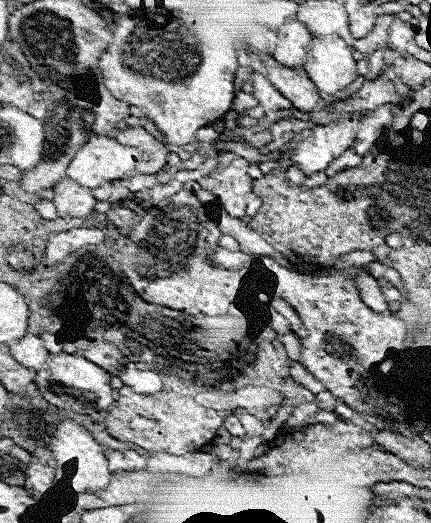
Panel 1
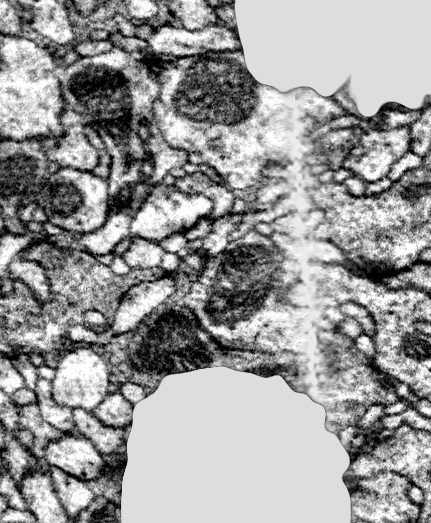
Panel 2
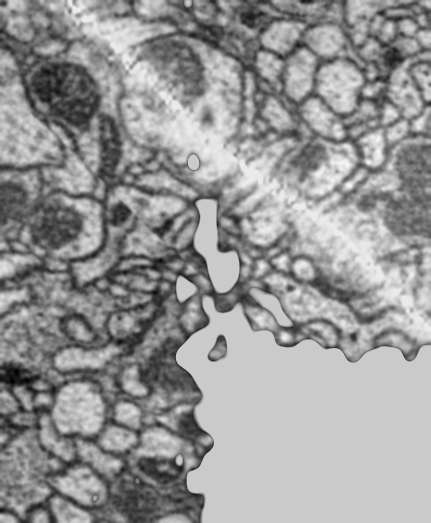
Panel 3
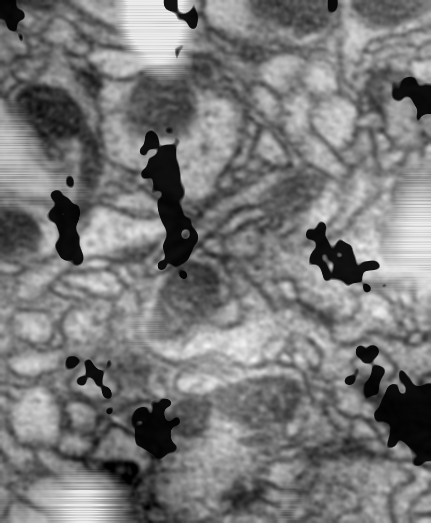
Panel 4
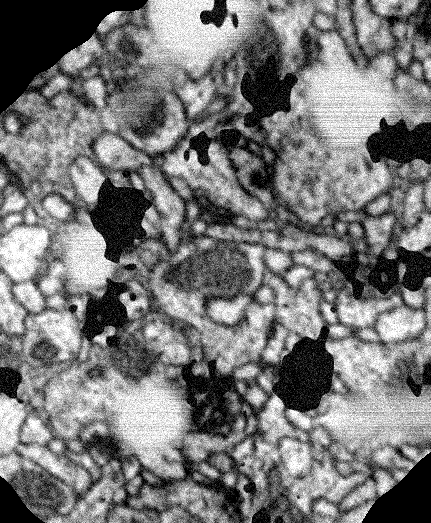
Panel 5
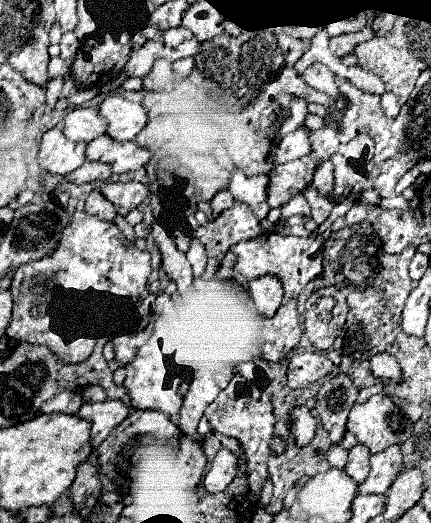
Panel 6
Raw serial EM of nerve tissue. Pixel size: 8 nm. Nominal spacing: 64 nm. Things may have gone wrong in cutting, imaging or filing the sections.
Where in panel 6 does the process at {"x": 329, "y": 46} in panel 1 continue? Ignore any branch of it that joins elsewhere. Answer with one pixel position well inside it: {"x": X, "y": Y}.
{"x": 127, "y": 118}

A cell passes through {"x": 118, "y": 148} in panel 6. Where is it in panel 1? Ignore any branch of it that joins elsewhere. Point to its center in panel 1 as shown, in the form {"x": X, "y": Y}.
{"x": 293, "y": 36}

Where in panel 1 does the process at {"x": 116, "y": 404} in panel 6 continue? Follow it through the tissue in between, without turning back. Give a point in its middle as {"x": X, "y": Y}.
{"x": 12, "y": 84}

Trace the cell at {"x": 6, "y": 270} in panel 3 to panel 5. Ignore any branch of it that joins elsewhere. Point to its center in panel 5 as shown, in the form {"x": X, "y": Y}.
{"x": 95, "y": 94}

